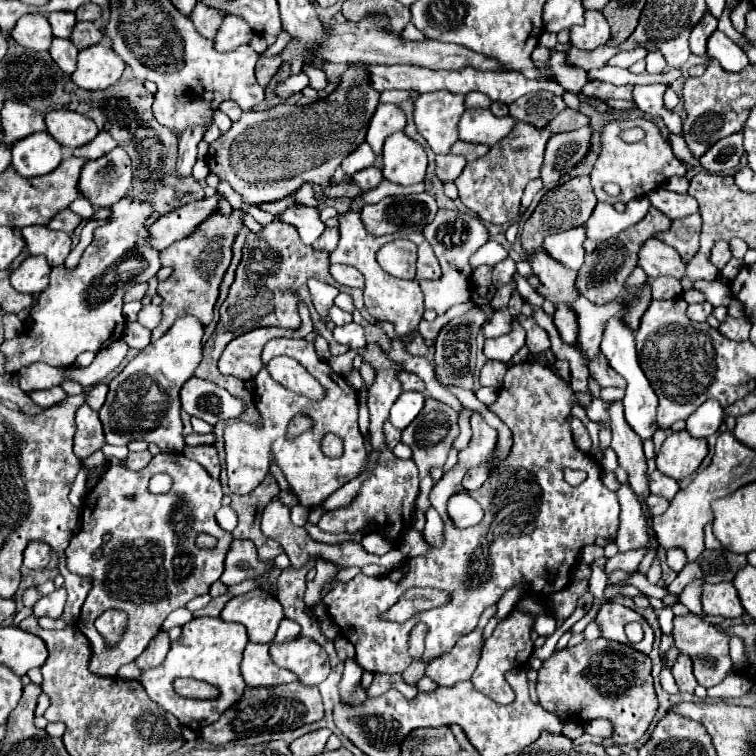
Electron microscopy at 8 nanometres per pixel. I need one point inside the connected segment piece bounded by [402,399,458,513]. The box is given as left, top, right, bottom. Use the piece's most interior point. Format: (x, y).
(430, 436)

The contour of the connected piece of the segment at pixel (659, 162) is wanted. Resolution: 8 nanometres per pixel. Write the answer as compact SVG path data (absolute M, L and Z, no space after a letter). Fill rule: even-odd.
M616 119L616 121L610 121L606 127L604 127L604 137L602 137L602 153L592 169L592 187L594 187L594 195L598 197L598 201L606 201L606 203L616 203L616 201L632 201L636 197L644 197L648 191L660 187L662 183L666 183L672 175L686 175L686 165L676 159L676 155L672 153L672 147L670 143L662 137L660 129L648 121L648 119ZM630 127L640 127L644 129L646 137L638 143L626 143L620 139L620 133L624 129L630 129ZM608 183L616 183L620 187L620 195L618 197L612 197L604 191L604 185Z

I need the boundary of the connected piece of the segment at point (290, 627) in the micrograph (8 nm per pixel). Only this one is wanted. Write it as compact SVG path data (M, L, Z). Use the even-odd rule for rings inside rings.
M284 619L280 623L280 629L276 633L276 639L274 643L282 643L282 641L290 641L290 639L296 639L300 635L300 625L296 621L290 621L290 619Z

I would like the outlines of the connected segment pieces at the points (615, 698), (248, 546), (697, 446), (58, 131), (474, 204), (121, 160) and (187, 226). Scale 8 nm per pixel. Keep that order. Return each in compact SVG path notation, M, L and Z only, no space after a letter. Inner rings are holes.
M598 637L576 647L554 651L538 669L538 697L544 709L562 721L582 723L610 719L614 723L614 743L628 745L638 741L658 711L658 699L650 675L650 657L616 641Z
M234 539L232 549L226 555L226 565L224 565L224 573L220 577L220 581L224 585L236 585L242 583L246 579L258 577L264 571L270 571L272 563L264 563L258 561L258 553L252 541L238 541Z
M678 431L668 435L666 441L662 443L660 453L656 455L656 465L660 473L676 481L682 481L700 467L706 455L708 455L706 439L694 439L686 431Z
M72 111L46 113L48 133L64 147L80 147L98 135L98 127L92 119Z
M516 121L516 127L502 141L492 145L484 157L468 163L462 175L454 181L460 191L460 201L470 211L474 211L482 221L488 221L494 225L514 221L518 217L520 199L526 183L540 177L544 149L550 137L552 137L552 131L548 129L538 129L524 121Z
M116 147L100 159L86 161L78 191L94 207L110 209L132 187L132 163L124 149Z
M216 193L210 199L182 205L178 211L172 211L172 213L160 217L156 223L152 223L148 227L152 247L158 251L164 251L174 241L180 241L180 239L188 237L190 233L194 233L194 229L198 225L202 225L212 213L218 211L218 203L222 197L224 197L222 193Z

